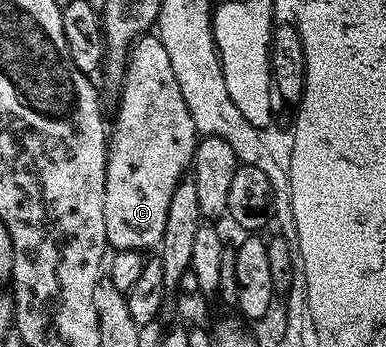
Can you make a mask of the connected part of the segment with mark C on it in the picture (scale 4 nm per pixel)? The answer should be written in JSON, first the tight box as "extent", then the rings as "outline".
{"extent":[106,35,201,253],"outline":[[[145,35],[132,47],[128,57],[128,73],[122,86],[120,114],[116,117],[116,130],[110,133],[108,174],[106,175],[106,235],[109,246],[121,253],[155,250],[166,235],[166,219],[170,219],[170,203],[174,191],[191,170],[201,134],[196,132],[194,115],[182,95],[182,87],[174,75],[174,63],[160,42],[159,36]]]}

